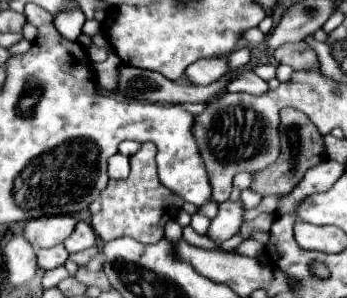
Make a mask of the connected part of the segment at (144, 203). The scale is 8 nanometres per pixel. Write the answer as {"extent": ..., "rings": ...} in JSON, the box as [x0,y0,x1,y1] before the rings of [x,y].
{"extent":[92,143,182,243],"rings":[[[142,143],[142,147],[130,157],[128,179],[110,179],[100,195],[102,209],[92,217],[96,235],[104,241],[118,237],[134,237],[140,243],[156,243],[164,235],[164,223],[174,219],[180,211],[182,199],[170,193],[158,179],[157,164],[154,161],[157,148],[154,143]]]}

